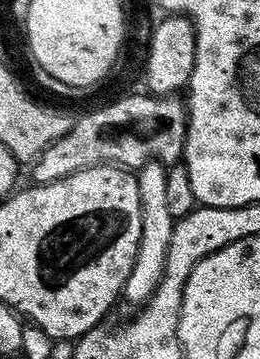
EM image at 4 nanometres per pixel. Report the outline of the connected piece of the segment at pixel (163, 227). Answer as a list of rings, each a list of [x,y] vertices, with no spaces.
[[[153,161],[146,164],[138,175],[138,188],[142,202],[142,224],[140,225],[140,245],[136,253],[136,261],[132,265],[132,273],[128,273],[128,281],[124,288],[125,298],[130,298],[137,305],[145,304],[153,295],[158,282],[162,280],[164,265],[168,255],[168,245],[172,241],[172,229],[176,220],[168,213],[168,200],[164,185],[167,168],[162,163]]]

